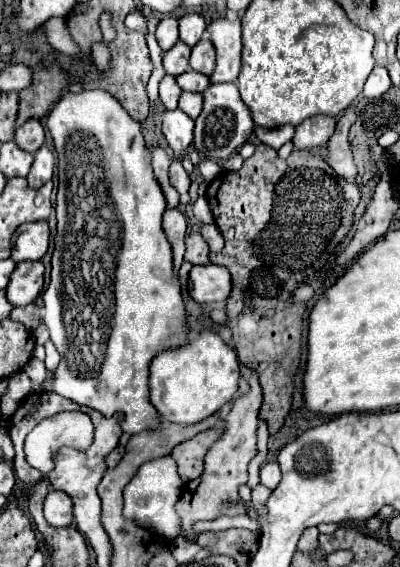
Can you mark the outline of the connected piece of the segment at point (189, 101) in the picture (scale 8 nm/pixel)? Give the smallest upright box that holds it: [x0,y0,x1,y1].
[178,92,202,120]

